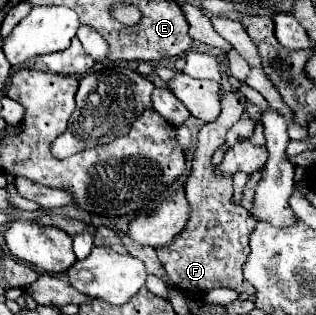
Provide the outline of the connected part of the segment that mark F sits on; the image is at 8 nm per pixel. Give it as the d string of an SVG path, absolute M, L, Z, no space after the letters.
M234 92L224 94L220 116L206 124L198 132L198 146L192 162L192 172L186 182L186 198L194 198L190 220L184 230L166 246L156 248L156 254L168 274L168 282L202 296L210 288L232 288L236 292L254 292L254 286L244 278L242 266L250 254L250 234L256 228L256 220L246 208L232 202L232 176L218 174L212 164L212 154L224 142L226 130L240 120L244 112L244 96Z

